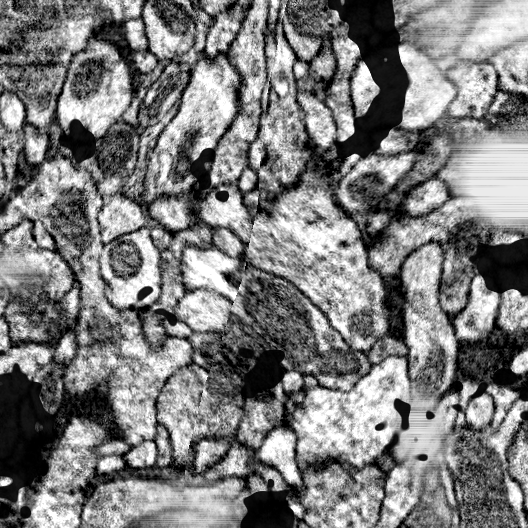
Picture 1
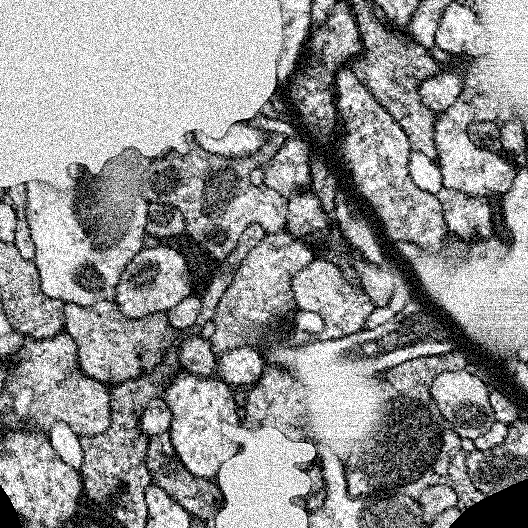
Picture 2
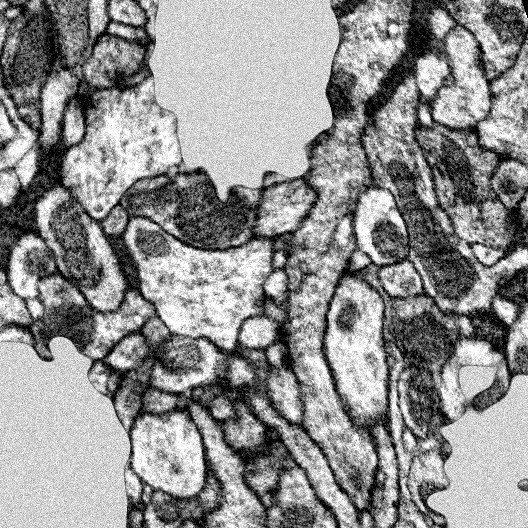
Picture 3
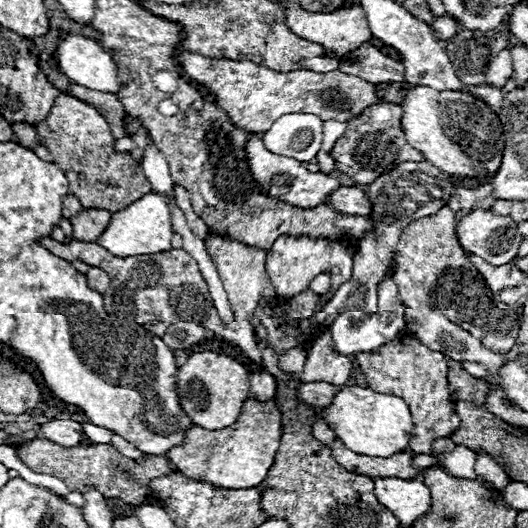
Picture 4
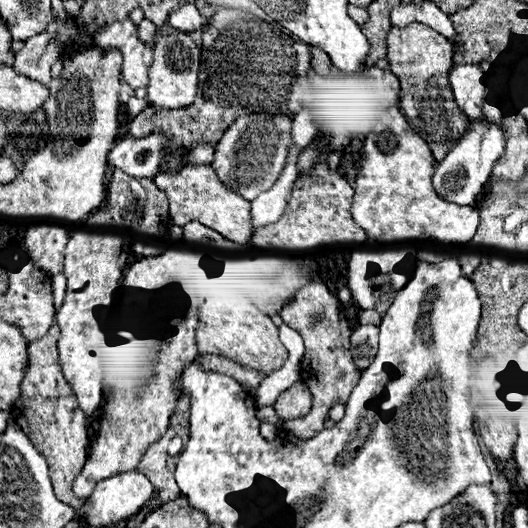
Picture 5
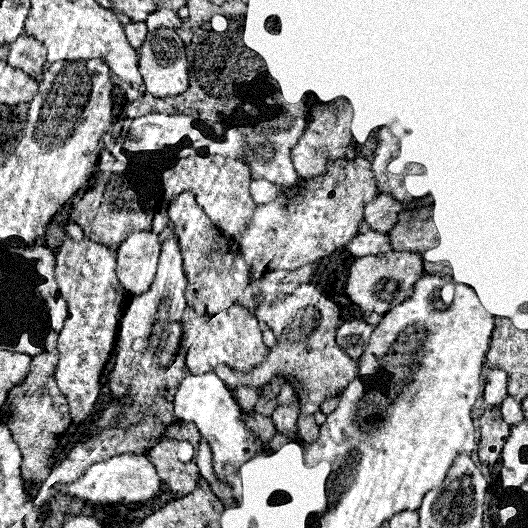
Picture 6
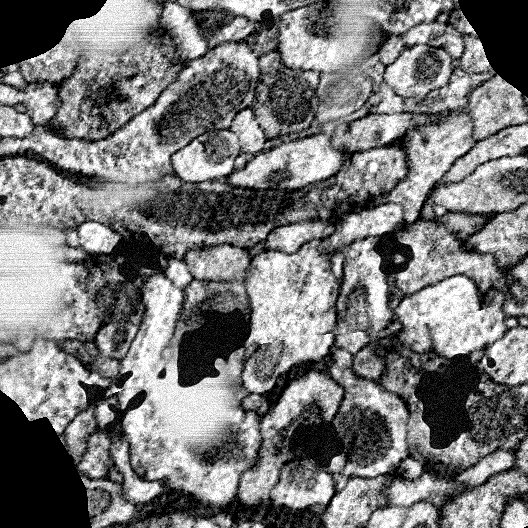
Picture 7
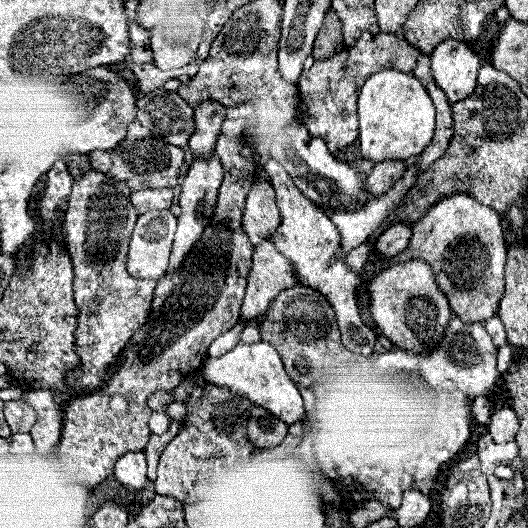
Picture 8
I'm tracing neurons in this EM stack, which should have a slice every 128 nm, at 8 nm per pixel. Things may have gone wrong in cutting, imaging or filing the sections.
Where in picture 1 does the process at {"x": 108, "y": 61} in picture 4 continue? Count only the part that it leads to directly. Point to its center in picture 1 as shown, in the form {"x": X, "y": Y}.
{"x": 141, "y": 457}

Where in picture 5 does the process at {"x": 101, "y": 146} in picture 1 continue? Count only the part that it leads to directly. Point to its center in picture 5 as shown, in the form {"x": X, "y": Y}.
{"x": 136, "y": 214}

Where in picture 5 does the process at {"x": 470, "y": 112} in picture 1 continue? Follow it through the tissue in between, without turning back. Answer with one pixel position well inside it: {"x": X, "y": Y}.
{"x": 468, "y": 81}

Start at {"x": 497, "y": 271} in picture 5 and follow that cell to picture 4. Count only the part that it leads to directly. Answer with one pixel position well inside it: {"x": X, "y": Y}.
{"x": 100, "y": 468}

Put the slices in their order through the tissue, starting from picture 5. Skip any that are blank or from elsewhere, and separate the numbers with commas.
5, 6, 2, 4, 8, 7, 3, 1

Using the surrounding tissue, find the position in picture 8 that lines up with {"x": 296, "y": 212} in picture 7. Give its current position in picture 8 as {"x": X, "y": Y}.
{"x": 241, "y": 195}

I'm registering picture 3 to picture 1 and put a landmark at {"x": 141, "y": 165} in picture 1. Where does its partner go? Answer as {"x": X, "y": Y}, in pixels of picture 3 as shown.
{"x": 393, "y": 337}

